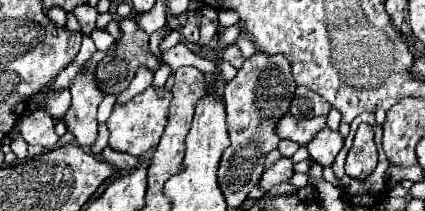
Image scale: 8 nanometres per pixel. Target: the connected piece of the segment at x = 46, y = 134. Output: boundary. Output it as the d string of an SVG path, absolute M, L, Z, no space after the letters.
M37 110L29 116L23 116L17 124L23 140L27 144L39 144L43 148L55 148L59 138L55 134L55 126L53 126L53 118L43 112L43 110Z

